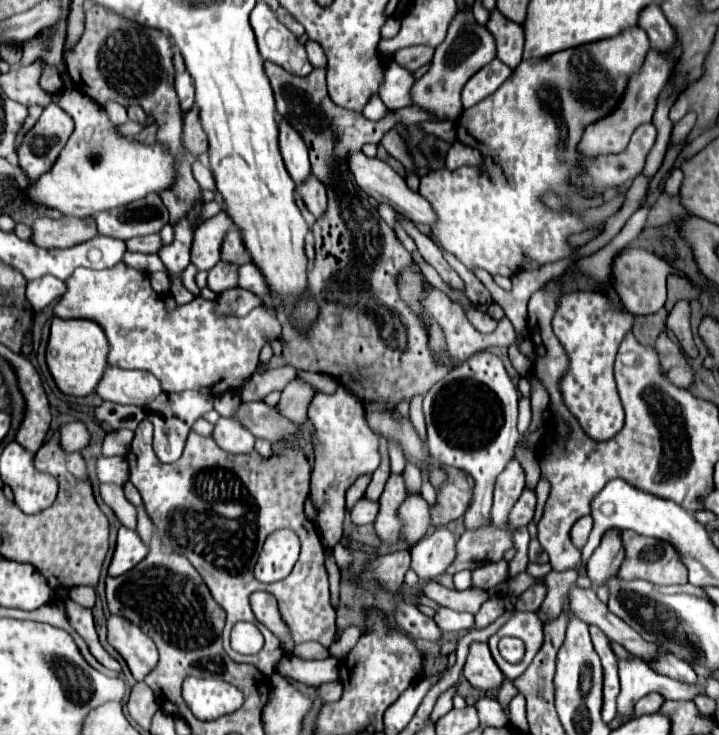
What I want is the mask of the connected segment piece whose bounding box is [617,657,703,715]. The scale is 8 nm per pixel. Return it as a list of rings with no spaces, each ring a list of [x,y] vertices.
[[[639,657],[619,659],[621,693],[617,697],[617,713],[631,715],[633,705],[647,693],[663,693],[665,699],[693,699],[703,693],[703,685],[685,685],[669,679],[653,669]]]

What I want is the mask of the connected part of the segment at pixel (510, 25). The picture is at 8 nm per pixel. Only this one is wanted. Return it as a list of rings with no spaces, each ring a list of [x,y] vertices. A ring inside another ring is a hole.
[[[497,9],[491,11],[491,19],[487,27],[495,37],[497,57],[505,61],[511,69],[515,69],[523,57],[523,45],[525,45],[523,27],[503,17]]]

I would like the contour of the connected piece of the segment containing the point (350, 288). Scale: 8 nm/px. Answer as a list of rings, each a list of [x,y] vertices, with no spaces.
[[[267,61],[265,73],[267,73],[271,87],[273,87],[273,93],[275,93],[279,119],[285,119],[303,137],[303,141],[309,149],[313,175],[325,185],[327,197],[329,197],[329,207],[327,207],[325,215],[321,219],[317,219],[313,225],[315,267],[307,277],[309,293],[315,297],[315,301],[319,305],[319,315],[307,325],[307,329],[303,329],[289,315],[281,319],[285,347],[283,347],[283,355],[279,359],[273,357],[273,363],[269,369],[273,369],[277,365],[293,365],[301,371],[327,373],[327,375],[333,375],[333,379],[337,379],[345,387],[349,387],[351,393],[355,397],[359,397],[361,401],[363,399],[365,401],[387,401],[391,405],[397,405],[401,399],[411,399],[415,393],[425,395],[451,369],[451,365],[445,363],[443,359],[439,359],[429,345],[429,321],[433,321],[435,325],[439,325],[443,329],[443,335],[445,335],[445,351],[443,353],[445,353],[445,357],[449,357],[457,363],[461,363],[467,357],[471,357],[473,353],[487,349],[487,347],[493,347],[493,345],[499,345],[499,347],[513,345],[515,329],[507,317],[499,321],[499,325],[493,333],[483,335],[469,323],[469,319],[465,317],[463,309],[457,303],[453,303],[441,289],[431,287],[429,283],[425,283],[425,287],[427,287],[425,295],[419,299],[419,303],[423,307],[421,313],[415,313],[399,297],[399,275],[405,267],[409,267],[413,263],[413,257],[405,251],[405,247],[397,239],[395,231],[379,217],[377,201],[373,199],[373,205],[371,205],[371,199],[365,199],[365,201],[359,199],[361,189],[355,185],[351,171],[349,171],[349,163],[347,163],[349,153],[361,151],[363,145],[367,145],[367,143],[377,145],[381,141],[381,137],[397,123],[415,125],[421,121],[439,121],[439,117],[431,115],[423,107],[413,105],[413,107],[405,107],[399,111],[391,111],[383,121],[373,123],[369,119],[365,119],[361,113],[343,109],[331,101],[331,97],[327,95],[327,87],[325,87],[325,69],[313,69],[307,77],[297,77],[293,73],[285,71],[283,67]]]

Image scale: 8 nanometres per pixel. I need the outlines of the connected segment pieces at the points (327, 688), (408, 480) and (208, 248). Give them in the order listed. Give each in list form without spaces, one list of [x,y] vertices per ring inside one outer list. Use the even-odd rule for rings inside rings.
[[[325,683],[325,685],[319,685],[317,689],[317,695],[323,699],[323,701],[337,701],[341,697],[341,683]]]
[[[407,462],[403,471],[404,482],[411,494],[420,493],[422,476],[420,470],[413,464]]]
[[[221,211],[215,217],[203,221],[193,237],[193,249],[191,249],[191,263],[197,265],[201,271],[209,271],[221,261],[221,241],[227,233],[227,229],[233,227],[231,217]]]

